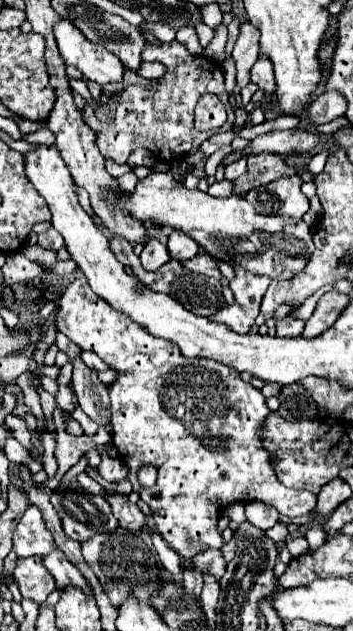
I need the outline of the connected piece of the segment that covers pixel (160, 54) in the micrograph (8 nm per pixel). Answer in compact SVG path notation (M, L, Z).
M179 41L149 45L145 47L141 57L143 61L161 61L167 65L167 73L155 87L147 89L141 85L131 85L113 97L101 95L95 105L85 105L83 109L83 119L89 125L91 113L101 113L99 119L93 121L93 129L97 131L97 145L105 157L111 157L115 163L127 163L131 151L135 151L137 147L145 147L165 161L183 159L191 147L199 147L211 135L201 133L193 127L193 111L203 93L215 93L223 101L228 109L223 132L231 130L235 123L235 110L234 107L231 110L219 63L207 59L205 55L191 55Z

